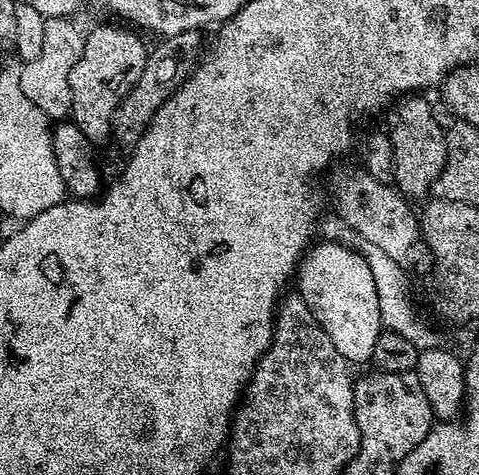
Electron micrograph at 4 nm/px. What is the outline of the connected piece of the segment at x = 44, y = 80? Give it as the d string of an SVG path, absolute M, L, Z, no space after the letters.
M53 16L46 19L46 34L42 41L42 54L38 58L23 61L19 69L22 94L47 114L49 121L60 122L72 111L70 98L70 70L74 70L74 62L82 58L85 33L79 32L72 25L71 19L62 16Z

